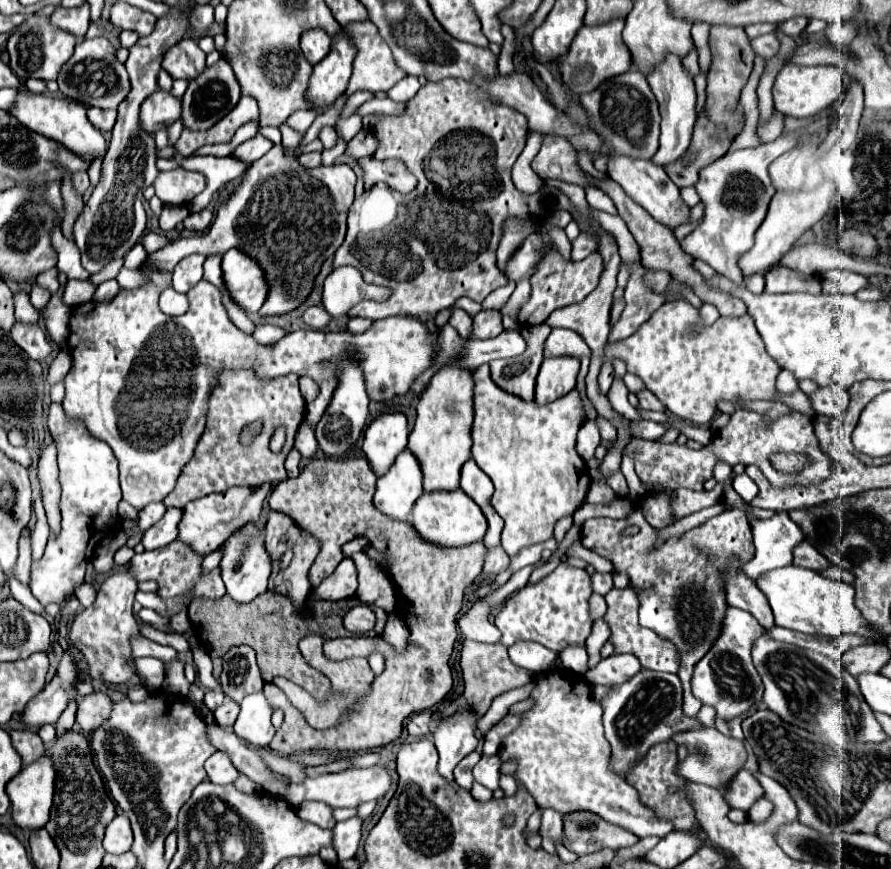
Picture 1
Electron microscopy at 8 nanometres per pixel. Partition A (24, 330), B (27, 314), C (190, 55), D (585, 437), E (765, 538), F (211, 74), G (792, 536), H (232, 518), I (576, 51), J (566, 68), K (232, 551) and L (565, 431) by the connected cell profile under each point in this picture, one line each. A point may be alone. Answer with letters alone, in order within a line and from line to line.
A
B
C
D
E G
F
H
I J
K
L

